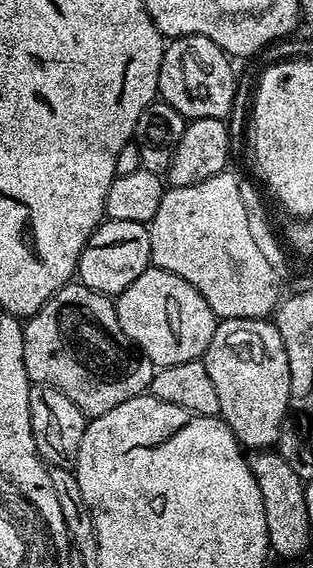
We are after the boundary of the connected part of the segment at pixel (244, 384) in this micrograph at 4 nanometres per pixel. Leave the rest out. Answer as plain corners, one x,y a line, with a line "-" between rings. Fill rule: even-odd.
226,317
218,320
217,330
215,335
211,335
211,343
207,347
203,360
207,367
207,375
211,375
215,395
219,395
221,408
219,416
221,420
228,423
229,430
233,432
238,442
249,451
265,451
276,446
281,424
285,422
290,412
291,398
288,389
290,376
287,354
274,322
256,317

